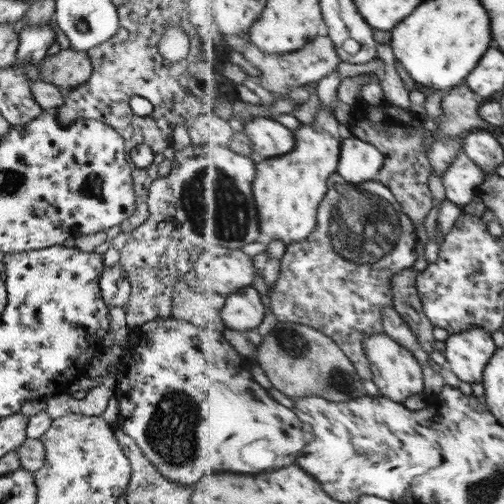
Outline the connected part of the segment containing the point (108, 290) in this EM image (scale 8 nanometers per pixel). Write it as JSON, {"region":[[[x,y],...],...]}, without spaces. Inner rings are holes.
{"region":[[[118,262],[114,266],[104,265],[102,278],[100,278],[100,289],[102,299],[110,307],[121,307],[129,302],[131,285],[128,276]]]}

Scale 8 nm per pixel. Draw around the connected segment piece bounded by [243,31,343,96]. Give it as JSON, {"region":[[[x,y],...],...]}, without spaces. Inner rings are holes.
{"region":[[[327,31],[317,36],[313,42],[306,44],[305,48],[285,55],[271,55],[265,53],[261,48],[250,40],[247,49],[243,53],[254,66],[262,71],[258,77],[260,86],[270,92],[277,92],[286,96],[290,92],[290,87],[304,87],[310,84],[319,84],[326,76],[330,76],[334,71],[338,71],[338,66],[342,64],[342,57],[338,52],[334,39]]]}

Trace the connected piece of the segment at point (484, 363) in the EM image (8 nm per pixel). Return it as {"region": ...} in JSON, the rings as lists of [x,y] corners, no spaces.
{"region":[[[472,327],[468,332],[451,335],[444,353],[451,368],[463,381],[484,382],[485,370],[499,348],[492,333],[484,327]]]}

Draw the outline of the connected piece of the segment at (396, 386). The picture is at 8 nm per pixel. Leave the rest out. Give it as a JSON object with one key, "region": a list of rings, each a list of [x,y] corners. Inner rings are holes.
{"region":[[[387,333],[376,334],[366,341],[366,354],[373,364],[375,384],[379,387],[380,394],[404,404],[414,394],[425,393],[424,364],[417,357],[416,352],[409,350],[400,341],[394,340]]]}

